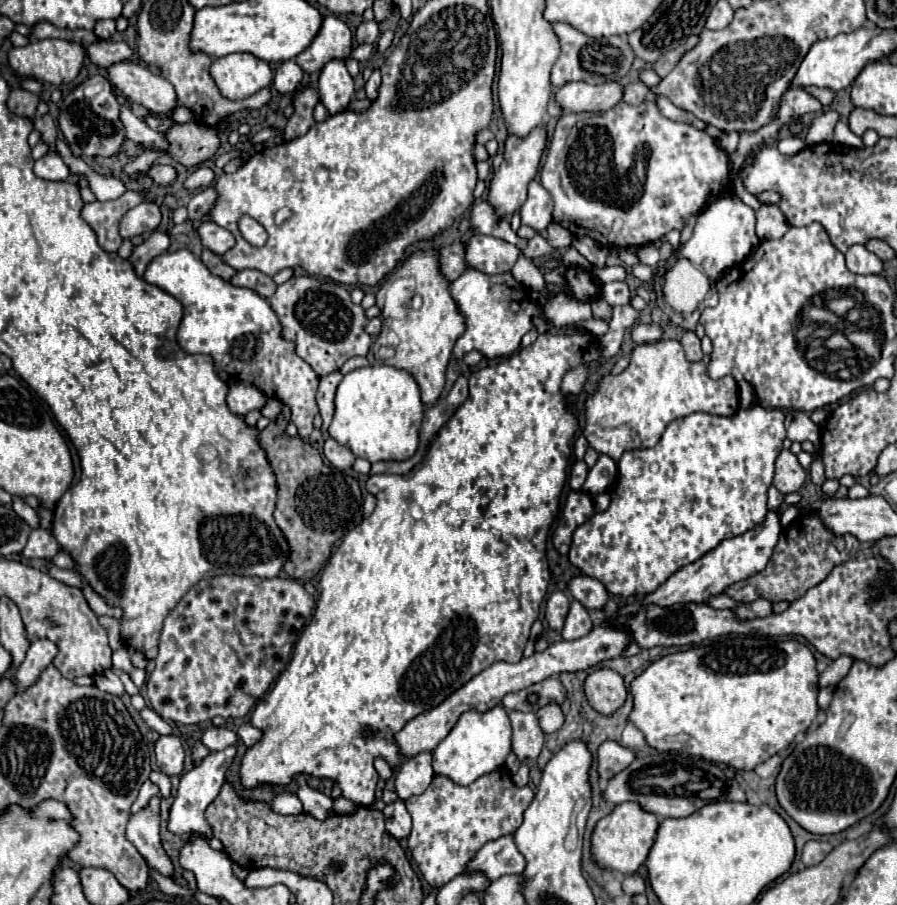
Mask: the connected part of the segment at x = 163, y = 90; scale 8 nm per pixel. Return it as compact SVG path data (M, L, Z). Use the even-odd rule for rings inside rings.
M117 63L109 67L111 83L131 101L153 113L171 113L177 107L173 85L159 73L139 63Z

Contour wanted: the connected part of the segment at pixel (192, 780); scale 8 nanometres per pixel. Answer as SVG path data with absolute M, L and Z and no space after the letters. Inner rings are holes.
M227 747L223 751L215 751L215 753L207 755L199 765L193 765L193 769L183 773L179 789L177 789L177 797L175 797L175 801L171 805L171 813L169 813L169 831L171 833L185 835L185 833L197 831L197 833L201 833L207 839L213 837L211 825L207 825L207 819L205 819L205 809L219 795L219 789L223 787L225 771L231 765L235 753L237 753L235 747Z

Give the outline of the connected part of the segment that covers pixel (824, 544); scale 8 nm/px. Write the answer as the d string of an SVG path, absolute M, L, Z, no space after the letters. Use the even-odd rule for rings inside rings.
M813 513L799 515L789 527L783 529L779 543L775 547L775 553L769 559L767 567L727 587L727 595L739 603L751 603L751 601L757 601L759 597L769 599L771 603L779 603L779 601L791 603L803 597L807 589L813 589L815 585L819 585L819 581L825 581L831 569L847 563L851 557L857 555L857 551L859 551L859 541L855 537L851 535L835 537L821 525L819 517L815 517Z

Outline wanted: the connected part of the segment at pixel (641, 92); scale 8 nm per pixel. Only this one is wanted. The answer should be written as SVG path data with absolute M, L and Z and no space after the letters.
M635 81L635 83L629 83L625 87L623 101L627 101L629 105L639 105L641 101L645 101L645 95L647 93L649 93L649 87L643 81Z

